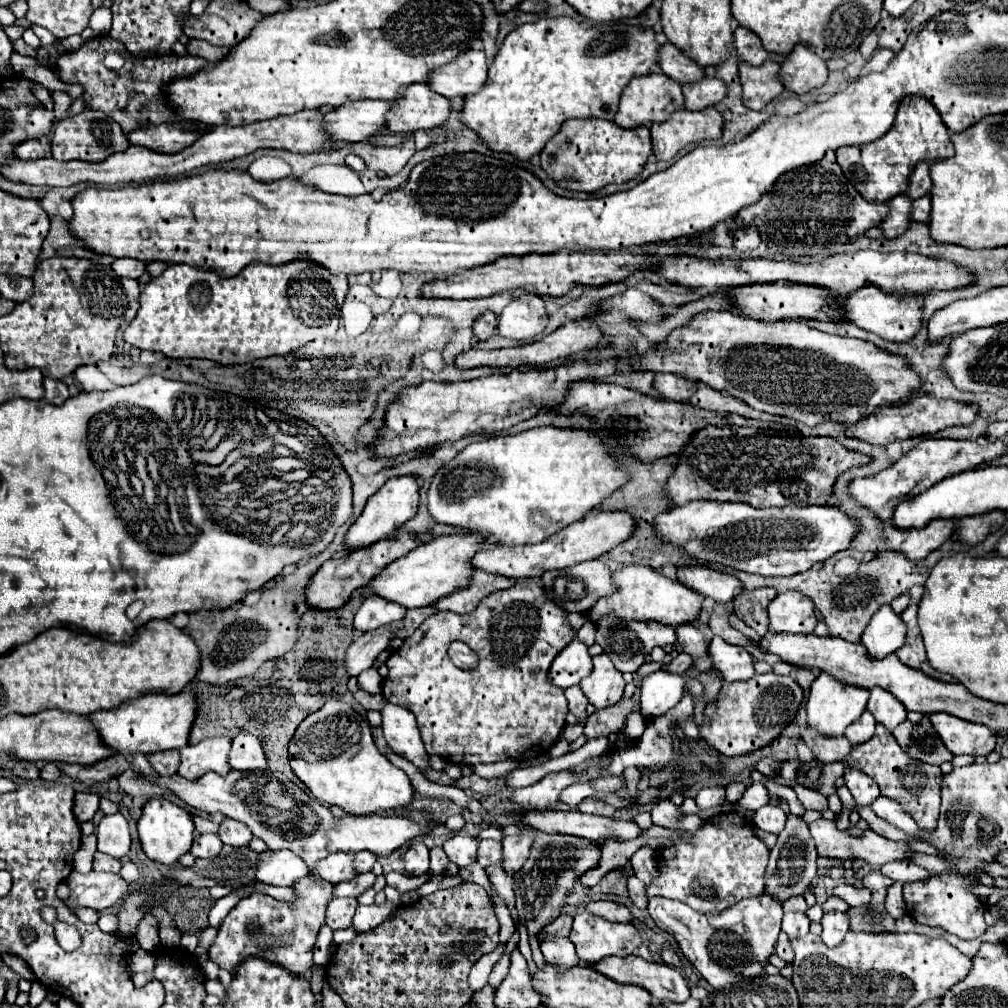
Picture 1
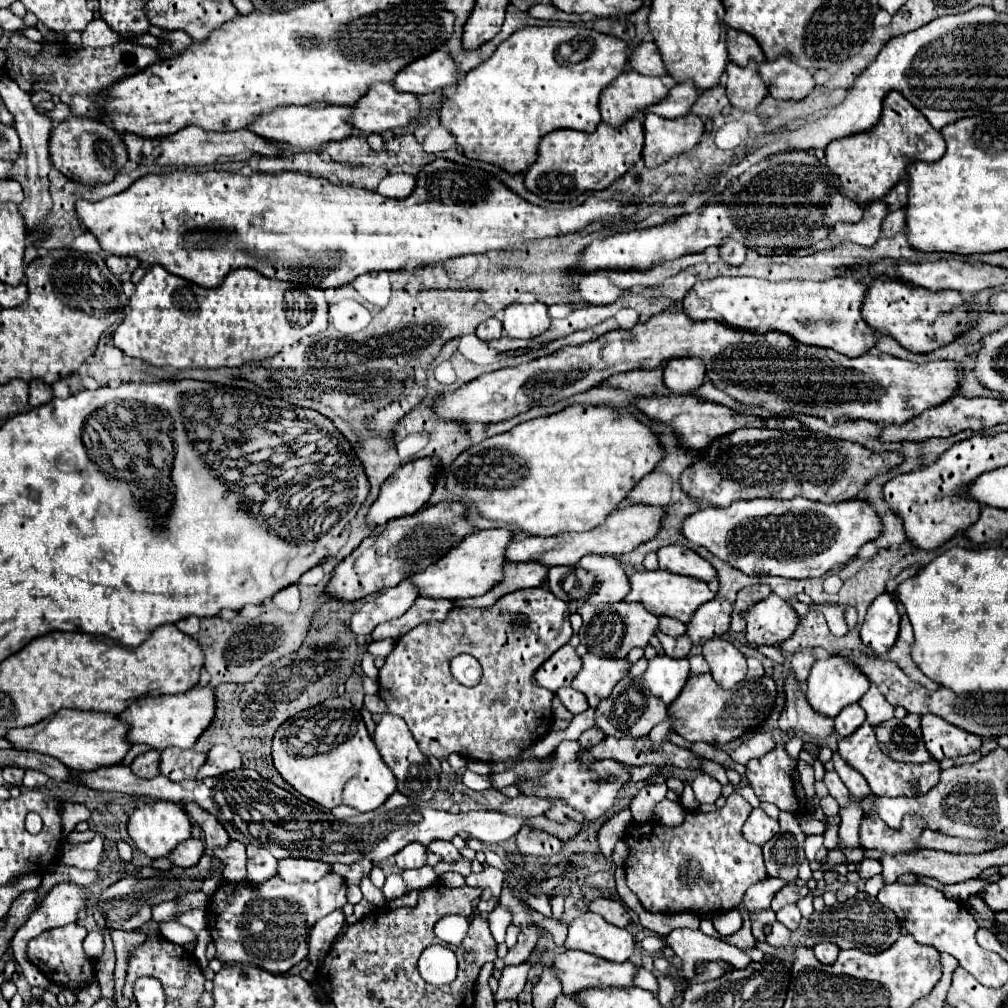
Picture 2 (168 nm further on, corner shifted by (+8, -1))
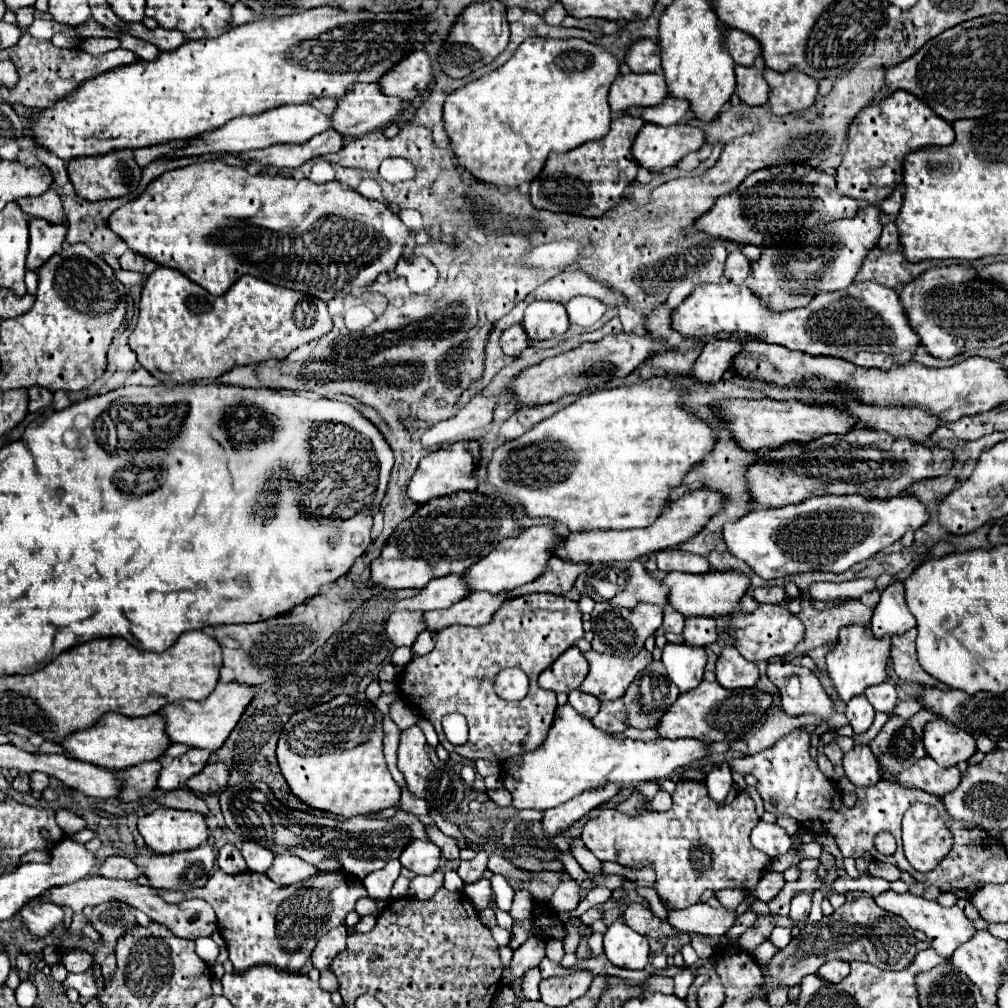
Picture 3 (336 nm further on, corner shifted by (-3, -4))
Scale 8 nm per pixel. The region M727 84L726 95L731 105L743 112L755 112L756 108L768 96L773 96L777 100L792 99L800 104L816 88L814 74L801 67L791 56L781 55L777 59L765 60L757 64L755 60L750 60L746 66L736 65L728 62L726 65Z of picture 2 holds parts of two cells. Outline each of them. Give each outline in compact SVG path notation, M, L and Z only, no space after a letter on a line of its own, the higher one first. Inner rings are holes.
M788 55L761 62L758 70L759 76L768 87L768 96L777 100L793 102L792 99L795 99L800 104L816 88L814 74Z
M750 60L746 66L728 62L726 95L731 105L743 112L755 112L768 97L768 87L759 76L758 64Z

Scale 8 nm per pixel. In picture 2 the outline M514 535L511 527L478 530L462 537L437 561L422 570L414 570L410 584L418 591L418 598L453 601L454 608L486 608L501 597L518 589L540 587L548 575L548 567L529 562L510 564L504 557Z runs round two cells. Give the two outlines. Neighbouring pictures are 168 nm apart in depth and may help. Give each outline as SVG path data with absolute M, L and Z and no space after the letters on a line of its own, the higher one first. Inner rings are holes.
M511 527L478 530L462 537L454 547L447 550L437 561L430 562L422 570L414 570L409 576L410 584L418 591L418 598L445 599L455 601L461 598L477 597L485 594L502 578L506 563L505 550L514 535Z
M529 562L525 564L503 565L502 578L485 594L477 597L461 598L453 601L454 608L486 608L501 597L518 589L540 587L548 575L548 567Z

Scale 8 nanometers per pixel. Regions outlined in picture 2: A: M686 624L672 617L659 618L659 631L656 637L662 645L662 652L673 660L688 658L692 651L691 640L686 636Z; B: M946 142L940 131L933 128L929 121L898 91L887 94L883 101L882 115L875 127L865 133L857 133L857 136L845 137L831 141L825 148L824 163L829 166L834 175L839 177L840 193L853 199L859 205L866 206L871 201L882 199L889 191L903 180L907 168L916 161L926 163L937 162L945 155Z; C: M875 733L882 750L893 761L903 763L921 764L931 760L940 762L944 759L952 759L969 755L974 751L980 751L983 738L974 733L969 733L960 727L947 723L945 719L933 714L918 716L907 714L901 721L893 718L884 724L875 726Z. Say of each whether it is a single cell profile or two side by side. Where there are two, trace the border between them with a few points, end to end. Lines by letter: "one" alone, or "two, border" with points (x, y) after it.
A: two, border (659, 632), (674, 637), (685, 636)
B: one
C: two, border (922, 716), (920, 729), (924, 745), (934, 759)

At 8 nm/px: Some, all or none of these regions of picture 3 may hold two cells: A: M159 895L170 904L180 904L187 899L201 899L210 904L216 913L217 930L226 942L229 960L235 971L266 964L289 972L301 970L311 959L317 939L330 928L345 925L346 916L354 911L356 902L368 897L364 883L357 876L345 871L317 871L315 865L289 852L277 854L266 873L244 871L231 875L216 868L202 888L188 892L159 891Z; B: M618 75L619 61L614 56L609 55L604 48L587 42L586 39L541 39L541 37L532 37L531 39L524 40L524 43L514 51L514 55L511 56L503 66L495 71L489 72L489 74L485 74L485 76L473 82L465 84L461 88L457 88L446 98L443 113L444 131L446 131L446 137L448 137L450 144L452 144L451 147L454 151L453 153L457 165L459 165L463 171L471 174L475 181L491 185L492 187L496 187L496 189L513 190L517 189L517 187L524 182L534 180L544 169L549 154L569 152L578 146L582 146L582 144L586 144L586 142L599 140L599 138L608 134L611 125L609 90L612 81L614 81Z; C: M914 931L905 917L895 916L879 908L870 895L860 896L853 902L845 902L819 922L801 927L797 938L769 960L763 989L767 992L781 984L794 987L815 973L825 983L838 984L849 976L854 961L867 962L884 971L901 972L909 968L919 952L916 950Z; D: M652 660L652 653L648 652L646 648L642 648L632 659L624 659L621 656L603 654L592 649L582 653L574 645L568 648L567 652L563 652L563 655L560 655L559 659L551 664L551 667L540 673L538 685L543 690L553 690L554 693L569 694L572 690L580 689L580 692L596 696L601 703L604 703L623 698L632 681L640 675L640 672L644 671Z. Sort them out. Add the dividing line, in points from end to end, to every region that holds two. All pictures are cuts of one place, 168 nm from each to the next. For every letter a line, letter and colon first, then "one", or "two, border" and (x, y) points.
A: two, border (316, 870), (306, 879), (289, 885), (280, 884), (265, 874)
B: one
C: two, border (850, 963), (843, 959), (829, 959), (814, 972)
D: two, border (583, 653), (582, 655), (588, 664), (588, 671), (578, 686), (579, 688)

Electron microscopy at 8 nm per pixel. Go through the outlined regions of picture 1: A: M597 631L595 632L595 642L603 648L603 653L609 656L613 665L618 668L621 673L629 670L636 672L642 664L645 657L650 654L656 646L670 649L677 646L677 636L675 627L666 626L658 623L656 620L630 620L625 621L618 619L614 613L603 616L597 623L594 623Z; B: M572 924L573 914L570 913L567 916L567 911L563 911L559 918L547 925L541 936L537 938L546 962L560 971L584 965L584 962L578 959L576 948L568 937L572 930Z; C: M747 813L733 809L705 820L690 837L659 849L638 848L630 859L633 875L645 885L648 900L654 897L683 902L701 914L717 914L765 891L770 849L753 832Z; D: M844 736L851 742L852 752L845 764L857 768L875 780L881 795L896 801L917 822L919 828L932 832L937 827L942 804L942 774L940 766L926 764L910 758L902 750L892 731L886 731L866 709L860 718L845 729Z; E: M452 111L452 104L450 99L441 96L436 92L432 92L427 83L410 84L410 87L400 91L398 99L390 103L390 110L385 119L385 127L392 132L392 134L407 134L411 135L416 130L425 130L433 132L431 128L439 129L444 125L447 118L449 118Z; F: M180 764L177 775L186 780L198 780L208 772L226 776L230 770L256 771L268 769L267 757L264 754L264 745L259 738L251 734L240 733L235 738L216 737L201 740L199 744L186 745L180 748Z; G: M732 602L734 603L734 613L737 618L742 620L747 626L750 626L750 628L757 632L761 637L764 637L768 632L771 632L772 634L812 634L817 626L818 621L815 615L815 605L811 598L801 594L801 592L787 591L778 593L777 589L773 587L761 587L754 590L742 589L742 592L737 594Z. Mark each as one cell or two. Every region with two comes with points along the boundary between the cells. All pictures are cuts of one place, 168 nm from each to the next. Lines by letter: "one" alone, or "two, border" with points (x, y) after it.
A: one
B: two, border (567, 937), (546, 936), (540, 943)
C: two, border (656, 849), (653, 858), (657, 874), (646, 885)
D: two, border (878, 723), (868, 739), (852, 745)
E: one
F: two, border (232, 739), (227, 754), (227, 763), (231, 769)
G: two, border (777, 592), (767, 607), (768, 631)

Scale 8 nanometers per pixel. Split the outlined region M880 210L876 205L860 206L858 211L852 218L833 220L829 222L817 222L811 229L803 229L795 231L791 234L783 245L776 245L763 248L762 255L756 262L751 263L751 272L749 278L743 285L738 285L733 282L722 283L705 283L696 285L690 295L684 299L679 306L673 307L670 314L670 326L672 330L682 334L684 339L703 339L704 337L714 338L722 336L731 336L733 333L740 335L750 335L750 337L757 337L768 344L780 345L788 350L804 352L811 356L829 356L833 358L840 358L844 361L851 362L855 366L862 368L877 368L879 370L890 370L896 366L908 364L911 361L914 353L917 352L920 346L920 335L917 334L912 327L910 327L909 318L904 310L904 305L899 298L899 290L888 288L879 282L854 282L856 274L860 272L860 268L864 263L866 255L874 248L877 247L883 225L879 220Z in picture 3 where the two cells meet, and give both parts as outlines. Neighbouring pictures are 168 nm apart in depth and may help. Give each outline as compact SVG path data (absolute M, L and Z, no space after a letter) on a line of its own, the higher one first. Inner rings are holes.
M876 205L860 206L852 218L817 222L811 229L795 231L783 245L763 248L762 255L751 263L751 272L744 285L758 296L764 307L783 313L807 307L812 299L824 292L835 292L848 288L864 263L866 255L877 247L883 225L879 220L880 210Z
M733 282L705 283L696 285L690 295L670 314L672 330L682 334L684 339L703 339L731 336L733 333L757 337L768 344L780 345L788 350L804 352L811 356L829 356L851 362L862 368L890 370L908 364L920 346L920 335L910 327L909 318L899 298L899 290L888 288L879 282L852 282L848 288L824 292L810 301L807 307L778 313L764 307L760 298L753 295L746 285Z

